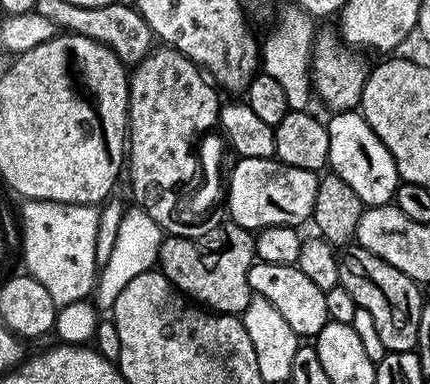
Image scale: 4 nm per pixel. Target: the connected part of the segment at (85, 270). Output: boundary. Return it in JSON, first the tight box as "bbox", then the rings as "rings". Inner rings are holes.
{"bbox":[23,200,99,306],"rings":[[[30,200],[23,206],[27,275],[46,286],[57,306],[87,299],[98,281],[99,211],[91,204],[54,204],[49,200]]]}

